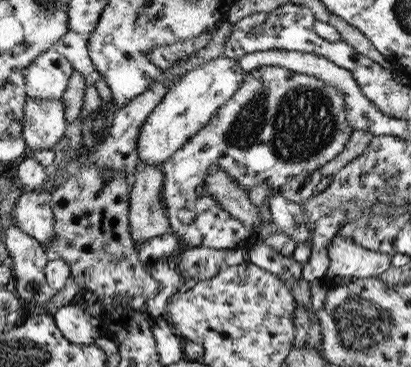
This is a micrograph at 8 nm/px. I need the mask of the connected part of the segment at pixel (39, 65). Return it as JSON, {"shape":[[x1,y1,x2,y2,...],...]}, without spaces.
{"shape":[[46,49,23,68,24,94,33,100,58,100,72,71,71,64,62,55]]}

